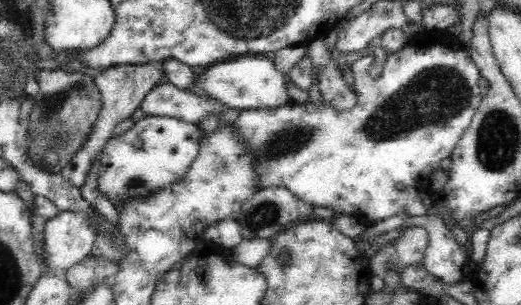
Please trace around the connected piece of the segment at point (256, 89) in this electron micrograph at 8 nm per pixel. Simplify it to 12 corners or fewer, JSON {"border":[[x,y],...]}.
{"border":[[269,55],[211,65],[196,88],[229,108],[290,100]]}

